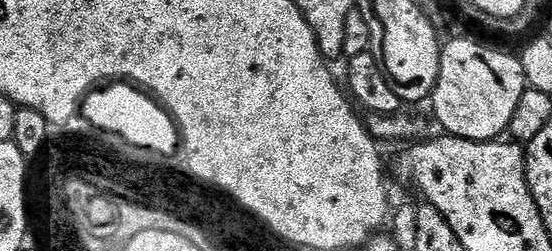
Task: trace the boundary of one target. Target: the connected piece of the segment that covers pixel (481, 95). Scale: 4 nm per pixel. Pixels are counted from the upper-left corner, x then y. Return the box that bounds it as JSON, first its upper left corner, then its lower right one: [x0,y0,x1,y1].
[431,38,526,142]

